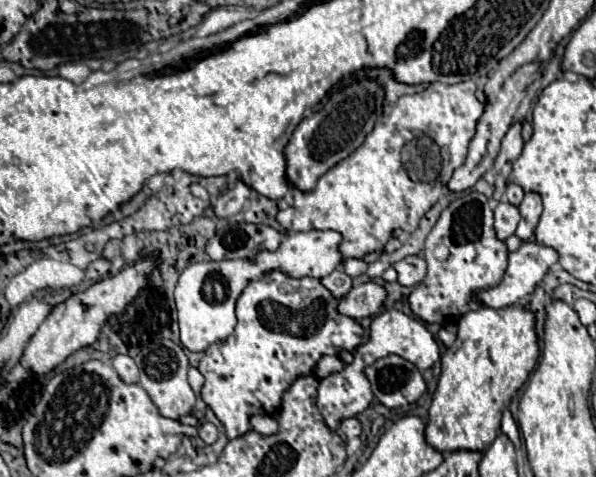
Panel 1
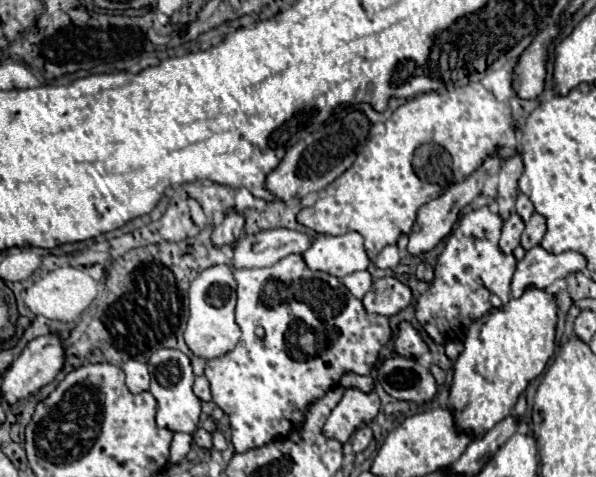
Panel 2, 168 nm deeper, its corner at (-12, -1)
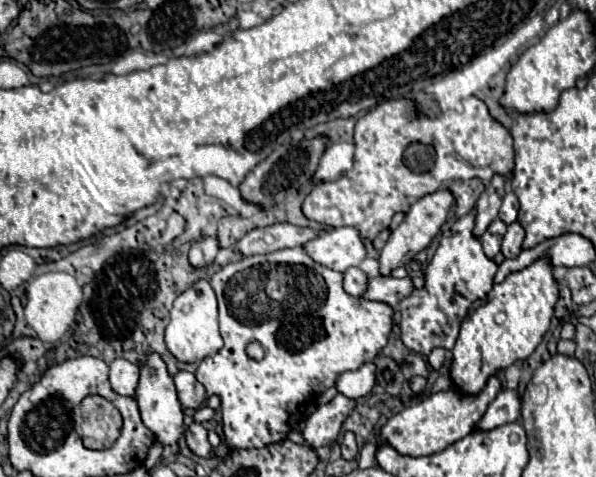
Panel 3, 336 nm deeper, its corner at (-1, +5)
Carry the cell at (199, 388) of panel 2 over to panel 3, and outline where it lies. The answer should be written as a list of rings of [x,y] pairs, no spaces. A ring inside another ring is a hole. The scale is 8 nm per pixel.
[[[179,372],[173,376],[173,382],[177,388],[177,398],[183,408],[197,410],[199,406],[203,406],[207,394],[205,394],[205,386],[201,382],[197,382],[195,374]]]

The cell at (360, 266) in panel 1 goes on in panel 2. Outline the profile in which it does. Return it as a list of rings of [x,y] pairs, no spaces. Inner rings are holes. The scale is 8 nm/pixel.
[[[386,246],[374,260],[374,264],[382,270],[390,270],[394,268],[396,264],[400,262],[400,252],[398,252],[398,246]]]

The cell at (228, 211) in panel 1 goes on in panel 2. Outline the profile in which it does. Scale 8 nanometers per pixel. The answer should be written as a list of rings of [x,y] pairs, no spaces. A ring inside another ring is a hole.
[[[230,210],[230,212],[224,216],[222,224],[214,228],[214,232],[212,232],[212,242],[214,242],[216,246],[224,246],[224,244],[230,244],[230,246],[232,246],[232,244],[236,244],[236,240],[238,240],[238,238],[242,236],[242,232],[244,232],[244,222],[246,222],[244,214],[236,212],[236,210]]]

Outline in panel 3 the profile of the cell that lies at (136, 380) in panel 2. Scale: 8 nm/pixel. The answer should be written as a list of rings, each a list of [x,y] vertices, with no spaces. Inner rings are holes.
[[[117,358],[111,362],[109,366],[109,382],[111,388],[119,394],[119,396],[135,396],[135,388],[139,382],[139,366],[131,364],[125,358]]]

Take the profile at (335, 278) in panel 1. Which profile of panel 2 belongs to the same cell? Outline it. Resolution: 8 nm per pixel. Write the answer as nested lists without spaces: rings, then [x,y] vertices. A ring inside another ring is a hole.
[[[364,270],[364,272],[352,272],[352,274],[348,274],[344,280],[342,280],[342,284],[356,296],[356,298],[362,298],[366,292],[368,292],[368,288],[372,286],[372,278],[370,278],[370,274]]]

